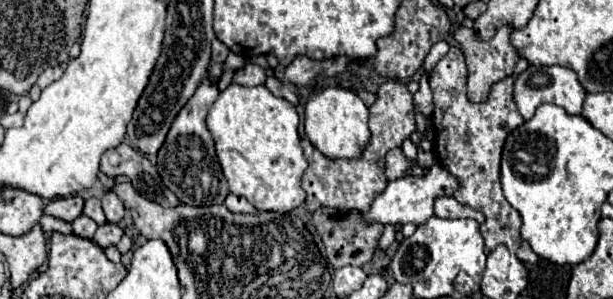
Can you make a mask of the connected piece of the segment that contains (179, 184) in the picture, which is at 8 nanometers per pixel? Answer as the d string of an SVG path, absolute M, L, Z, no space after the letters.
M215 39L213 41L213 61L215 61L213 77L203 79L203 83L197 87L195 95L187 101L183 111L179 111L163 147L157 153L157 169L159 169L159 175L165 183L165 187L169 191L173 191L177 195L177 199L185 205L209 207L209 205L215 205L215 203L223 203L225 197L229 195L227 181L223 177L221 165L219 165L217 155L215 155L215 145L213 145L211 133L207 131L207 125L205 125L207 111L219 95L219 91L217 91L217 81L219 79L217 77L221 73L219 69L221 69L221 63L225 61L227 53L229 53L229 49L221 41Z

